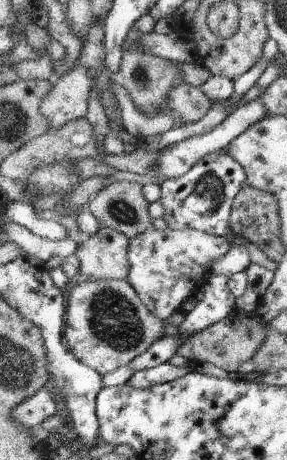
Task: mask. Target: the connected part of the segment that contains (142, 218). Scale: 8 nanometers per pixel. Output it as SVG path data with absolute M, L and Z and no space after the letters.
M113 182L94 196L89 211L94 214L101 226L115 230L129 240L138 238L147 228L151 228L151 216L147 212L149 204L148 200L143 198L141 186L137 182Z

